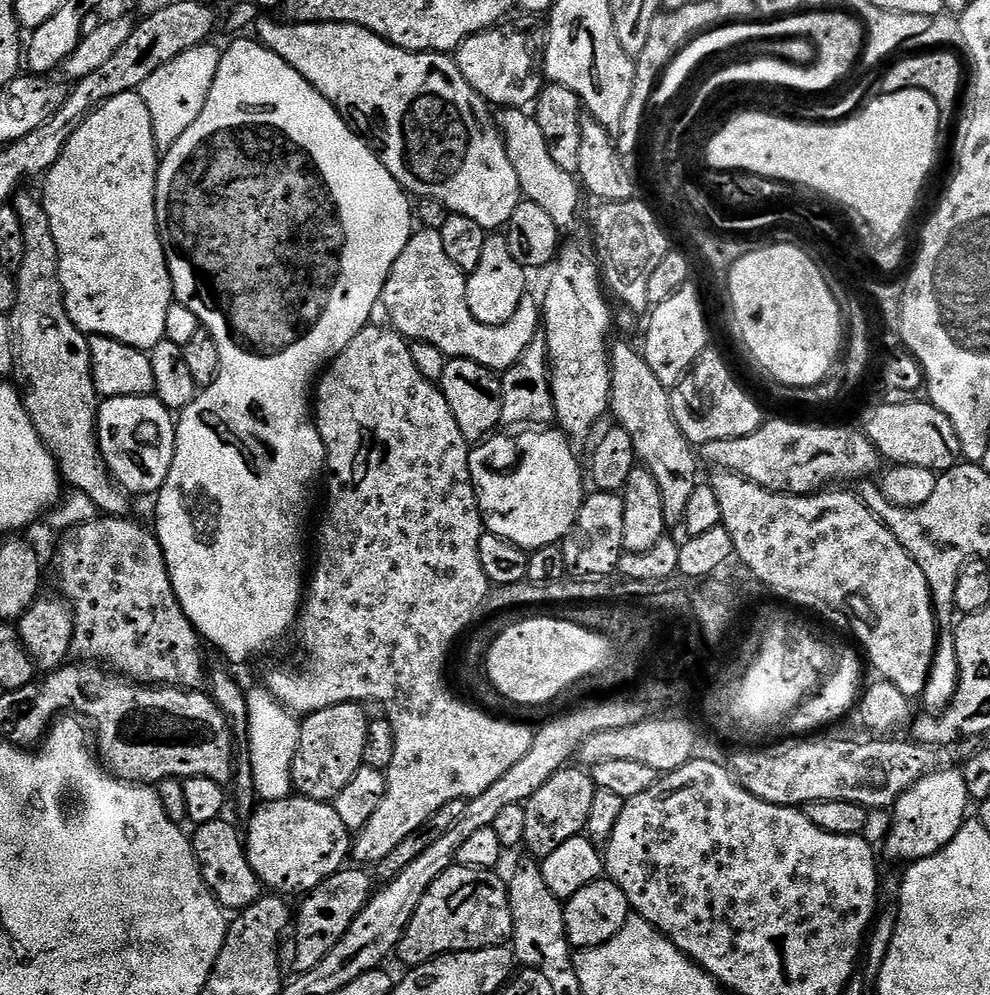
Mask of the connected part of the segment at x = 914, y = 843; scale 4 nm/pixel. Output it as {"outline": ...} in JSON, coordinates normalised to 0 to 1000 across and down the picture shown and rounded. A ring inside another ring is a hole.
{"outline":[[[963,770],[960,772],[949,772],[947,775],[943,775],[935,779],[934,782],[928,783],[927,786],[919,792],[919,794],[915,795],[915,797],[911,798],[908,803],[905,804],[900,813],[897,840],[893,847],[893,854],[895,854],[896,860],[903,864],[913,864],[912,866],[924,866],[933,861],[938,861],[939,858],[945,858],[947,854],[954,853],[955,850],[963,844],[968,834],[971,833],[978,820],[978,817],[976,817],[978,811],[980,811],[980,805],[978,802],[978,795],[976,794],[976,784],[973,775],[969,771]]]}

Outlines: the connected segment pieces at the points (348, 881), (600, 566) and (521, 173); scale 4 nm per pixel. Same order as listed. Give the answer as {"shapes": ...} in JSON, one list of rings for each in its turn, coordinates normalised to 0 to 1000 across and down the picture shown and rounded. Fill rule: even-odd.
{"shapes":[[[[352,870],[341,875],[322,888],[315,896],[306,902],[307,905],[301,909],[301,922],[297,927],[297,938],[299,937],[299,974],[300,978],[313,975],[341,951],[345,939],[354,935],[358,923],[366,919],[366,915],[371,911],[372,906],[378,899],[376,892],[375,875],[364,870]]],[[[599,493],[591,502],[578,534],[570,540],[568,550],[575,572],[590,581],[614,581],[626,570],[630,555],[630,499],[621,494]]],[[[510,109],[504,114],[503,124],[509,135],[513,158],[523,175],[526,194],[547,207],[547,211],[560,219],[563,229],[573,231],[580,228],[586,217],[587,182],[560,163],[556,157],[556,147],[552,147],[552,135],[547,135],[547,127],[543,127],[540,116],[528,109]]]]}

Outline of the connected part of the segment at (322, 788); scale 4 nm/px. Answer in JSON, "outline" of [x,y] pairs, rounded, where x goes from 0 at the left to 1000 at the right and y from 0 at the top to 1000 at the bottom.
{"outline":[[[357,706],[310,717],[303,734],[303,751],[295,766],[295,783],[298,791],[311,803],[338,806],[341,798],[345,798],[345,794],[354,790],[362,774],[369,771],[374,756],[374,739],[372,740],[372,716],[368,712],[371,711],[367,707]]]}

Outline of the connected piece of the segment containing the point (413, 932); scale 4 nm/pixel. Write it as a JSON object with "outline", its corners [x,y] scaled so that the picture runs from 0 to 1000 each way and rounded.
{"outline":[[[460,867],[457,871],[452,872],[444,881],[438,886],[438,890],[434,890],[434,894],[430,894],[430,898],[426,898],[426,907],[422,907],[422,915],[418,915],[418,923],[414,923],[414,931],[410,931],[410,935],[404,944],[404,952],[402,954],[402,962],[408,971],[419,971],[421,969],[429,969],[435,965],[440,965],[443,961],[455,961],[459,957],[482,957],[488,953],[500,953],[508,950],[510,947],[516,946],[517,943],[517,915],[515,913],[515,903],[513,902],[513,889],[510,881],[504,880],[504,875],[495,872],[473,872],[469,868]]]}

